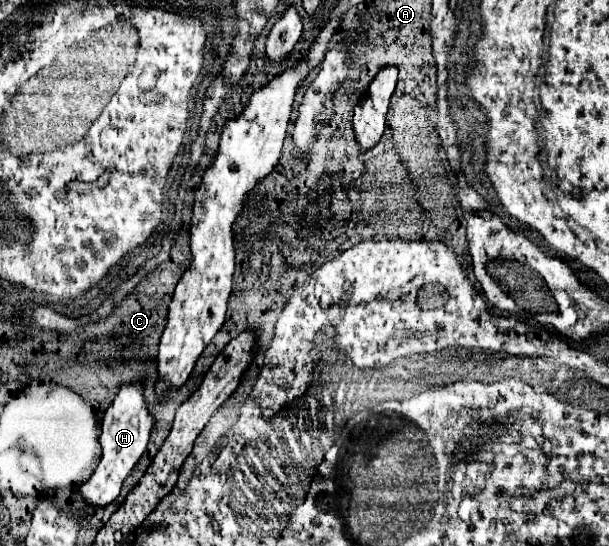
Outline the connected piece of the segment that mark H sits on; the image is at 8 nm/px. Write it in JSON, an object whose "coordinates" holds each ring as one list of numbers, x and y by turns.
{"coordinates":[[140,378,140,384,130,384,130,382,122,384,118,396,114,398,114,402,108,406,108,410,104,414,102,434,100,434,102,458,100,458,94,474,90,476,90,480,78,488,78,494,82,496,82,500,90,506,104,508,104,506,112,504,118,498,126,476,132,472,132,468,136,466,136,462,140,460,140,456,146,450,150,430,152,430,152,418,146,412,142,382,144,380]]}

